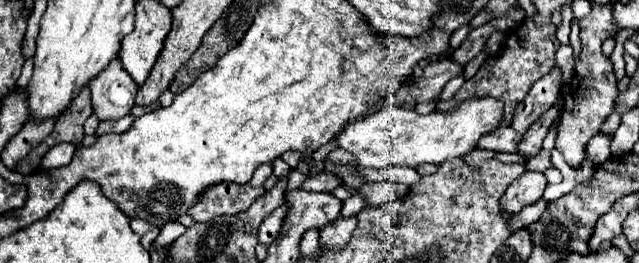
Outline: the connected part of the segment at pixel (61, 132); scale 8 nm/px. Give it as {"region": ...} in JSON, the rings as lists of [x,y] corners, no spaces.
{"region":[[[89,86],[81,88],[81,92],[71,100],[69,108],[65,108],[65,112],[57,118],[55,130],[49,134],[51,136],[51,144],[59,144],[59,142],[81,142],[85,132],[83,132],[83,122],[93,114],[91,108],[91,92]]]}

